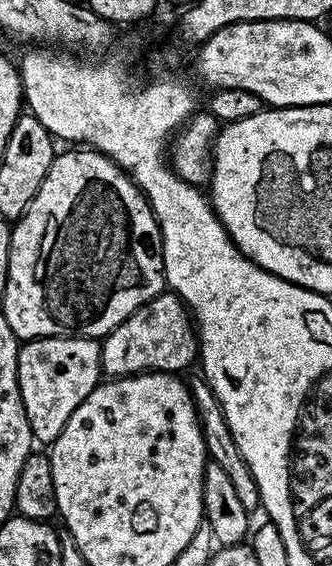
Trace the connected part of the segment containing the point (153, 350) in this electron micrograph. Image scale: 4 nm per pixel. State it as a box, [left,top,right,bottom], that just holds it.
[100,293,198,379]

